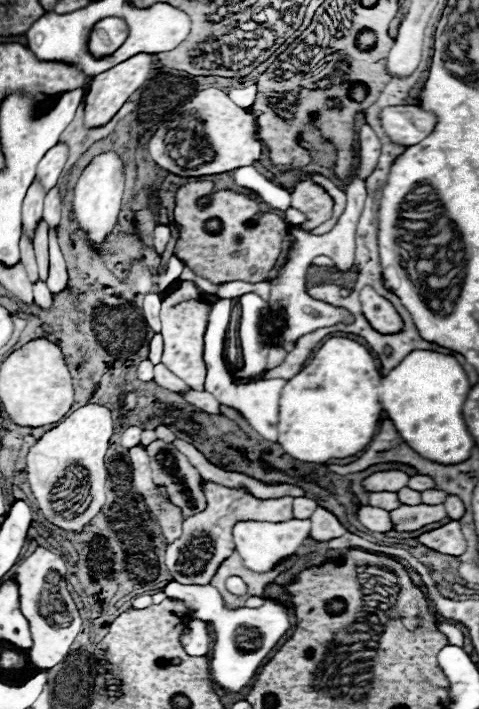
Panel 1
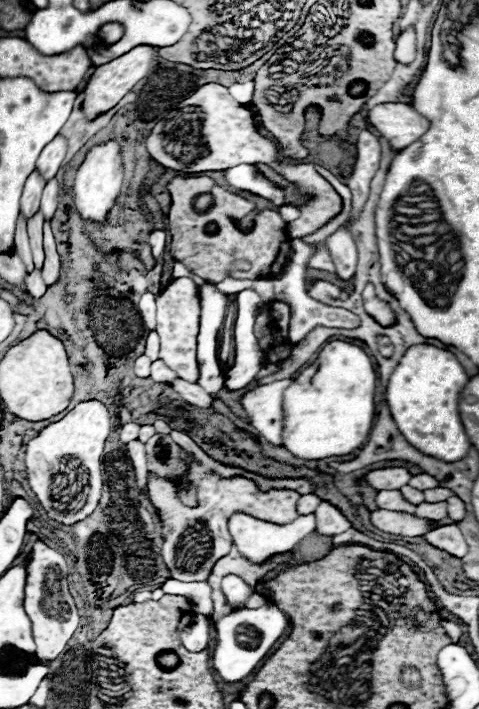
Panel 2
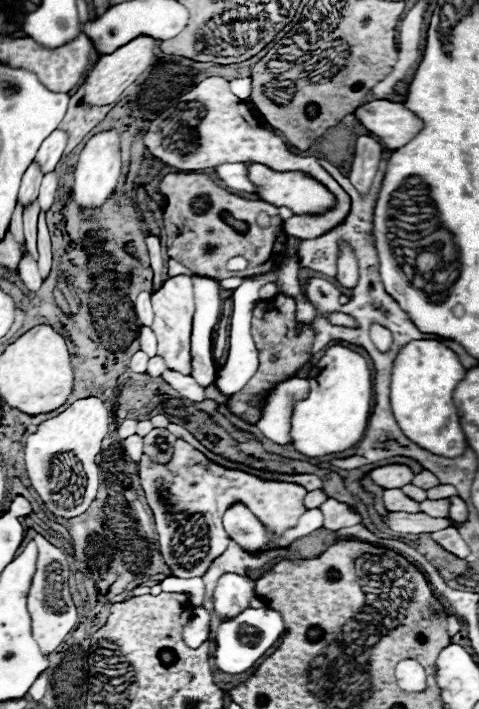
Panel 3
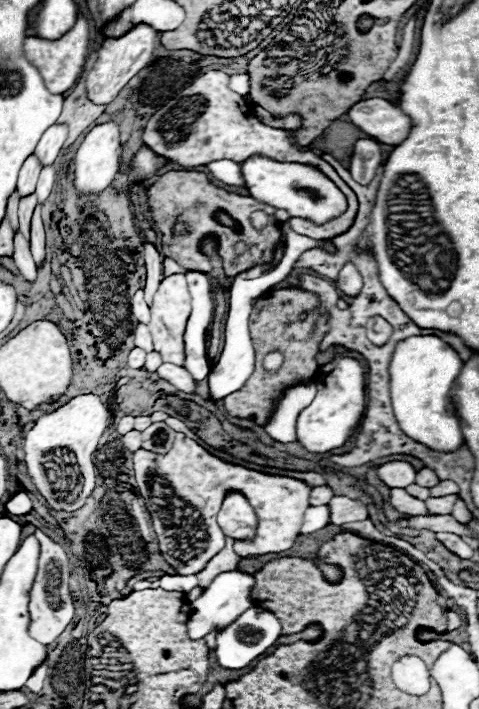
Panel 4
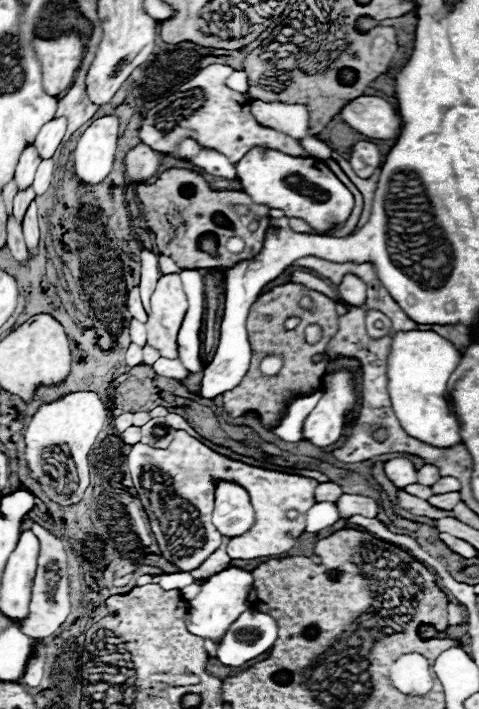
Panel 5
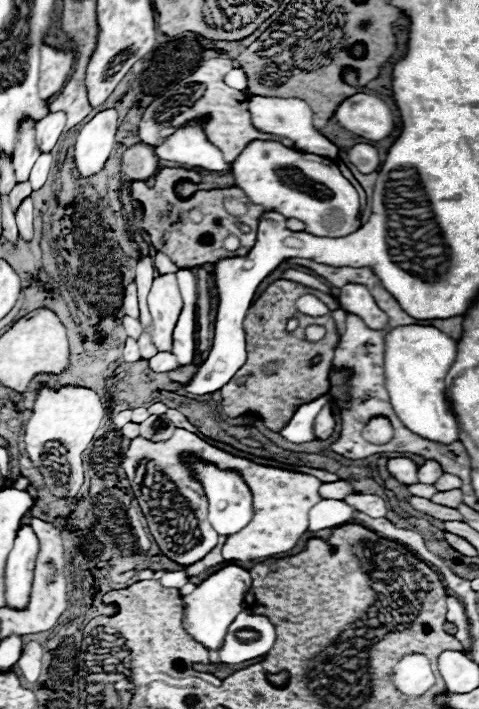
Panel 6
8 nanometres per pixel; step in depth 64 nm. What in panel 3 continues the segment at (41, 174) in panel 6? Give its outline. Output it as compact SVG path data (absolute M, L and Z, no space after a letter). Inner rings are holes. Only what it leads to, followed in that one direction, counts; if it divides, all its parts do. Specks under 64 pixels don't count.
M48 172L42 176L42 184L40 184L40 192L38 192L38 204L42 208L42 212L46 212L56 196L58 190L58 178L54 172Z

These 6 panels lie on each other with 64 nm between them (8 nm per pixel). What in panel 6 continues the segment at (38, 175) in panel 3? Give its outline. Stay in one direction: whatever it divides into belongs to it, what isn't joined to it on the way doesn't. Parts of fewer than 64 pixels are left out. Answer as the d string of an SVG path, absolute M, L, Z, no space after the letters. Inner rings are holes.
M24 118L20 122L20 128L18 128L18 138L16 138L18 142L16 142L14 156L12 156L12 166L14 166L18 182L28 180L30 170L32 170L36 158L40 156L40 148L34 142L34 134L36 134L34 122L30 118Z

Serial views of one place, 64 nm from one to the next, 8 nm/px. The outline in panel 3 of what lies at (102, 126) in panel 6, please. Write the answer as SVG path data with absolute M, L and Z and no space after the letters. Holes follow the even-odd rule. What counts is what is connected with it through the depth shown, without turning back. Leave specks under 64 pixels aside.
M106 130L94 134L78 154L76 162L76 172L74 172L74 186L72 194L78 206L88 208L88 206L100 206L118 186L122 174L122 160L120 160L120 138L116 130Z

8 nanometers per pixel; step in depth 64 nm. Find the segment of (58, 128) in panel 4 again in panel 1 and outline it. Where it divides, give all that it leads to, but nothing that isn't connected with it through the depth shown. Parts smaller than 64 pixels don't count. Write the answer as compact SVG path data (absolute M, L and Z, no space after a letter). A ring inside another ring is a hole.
M58 142L58 144L52 146L52 148L44 154L44 158L40 160L36 176L38 176L38 180L40 180L40 184L44 186L46 192L48 192L52 186L58 184L58 178L60 178L60 174L62 174L62 170L64 170L66 158L68 158L68 146L66 146L64 142Z

